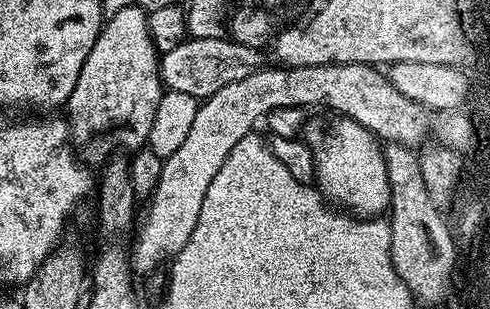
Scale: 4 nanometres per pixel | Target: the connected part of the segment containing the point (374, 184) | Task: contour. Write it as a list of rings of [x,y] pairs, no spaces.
[[[334,117],[312,144],[316,183],[323,199],[358,217],[378,217],[390,205],[386,152],[378,136],[354,119]]]

